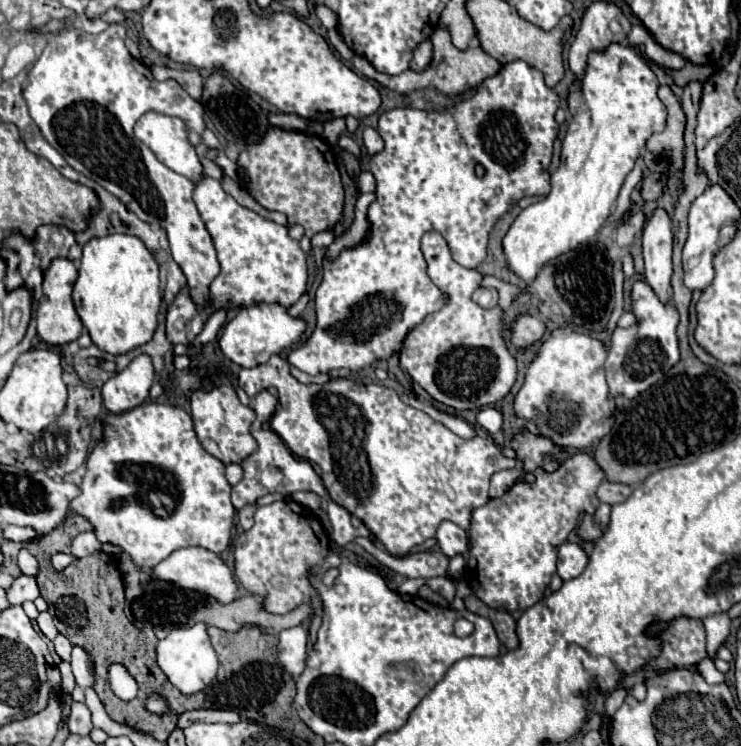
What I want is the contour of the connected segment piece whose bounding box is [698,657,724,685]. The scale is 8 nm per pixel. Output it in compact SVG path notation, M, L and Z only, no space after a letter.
M706 657L704 661L700 661L698 671L700 671L700 675L702 675L710 685L724 683L724 673L720 673L720 671L714 667L714 661L712 661L712 659L708 659L708 657Z

